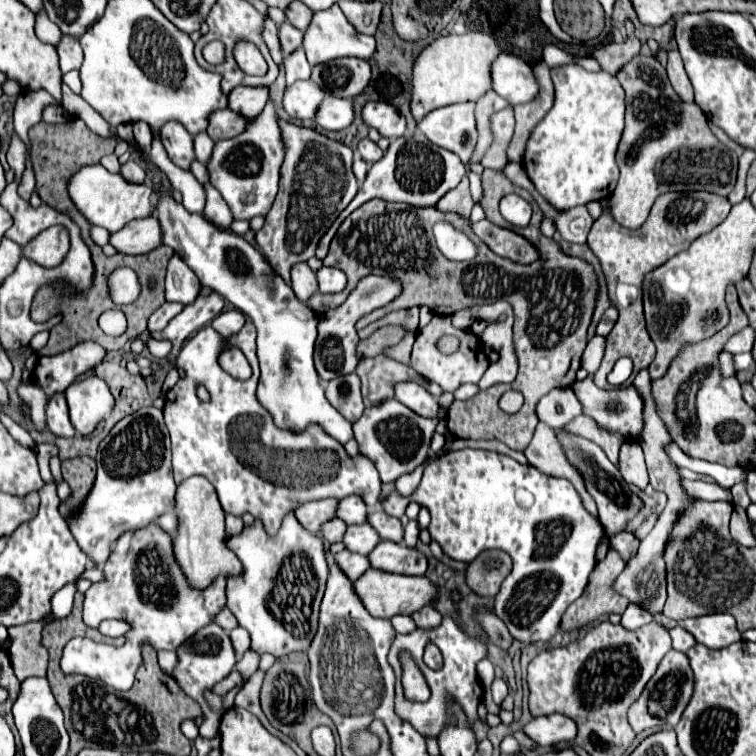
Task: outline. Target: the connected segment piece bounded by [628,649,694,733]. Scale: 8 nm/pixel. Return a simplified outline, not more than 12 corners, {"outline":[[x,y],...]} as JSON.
{"outline":[[672,649],[628,709],[636,733],[674,727],[692,697],[688,657]]}

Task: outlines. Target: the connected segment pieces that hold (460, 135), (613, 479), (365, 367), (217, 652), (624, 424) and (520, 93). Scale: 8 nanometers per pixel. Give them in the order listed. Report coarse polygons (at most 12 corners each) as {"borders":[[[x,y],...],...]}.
{"borders":[[[474,103],[430,111],[418,129],[466,163],[478,141]],[[556,431],[594,497],[606,535],[626,529],[640,499],[590,439]],[[390,357],[362,359],[356,375],[366,407],[394,397],[400,381],[434,391],[410,365]],[[220,625],[198,629],[176,649],[172,677],[198,701],[199,735],[214,739],[220,716],[204,691],[236,665]],[[590,377],[574,383],[584,413],[634,439],[642,399],[634,387],[600,391]],[[510,53],[490,67],[492,89],[512,105],[536,97],[532,67]]]}

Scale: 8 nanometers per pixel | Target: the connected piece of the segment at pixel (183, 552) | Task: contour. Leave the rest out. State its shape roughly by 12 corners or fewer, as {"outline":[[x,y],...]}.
{"outline":[[200,475],[178,483],[176,563],[190,587],[240,575],[224,511]]}

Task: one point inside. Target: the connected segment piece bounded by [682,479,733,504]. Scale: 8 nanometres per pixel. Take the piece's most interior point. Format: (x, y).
(701, 490)

